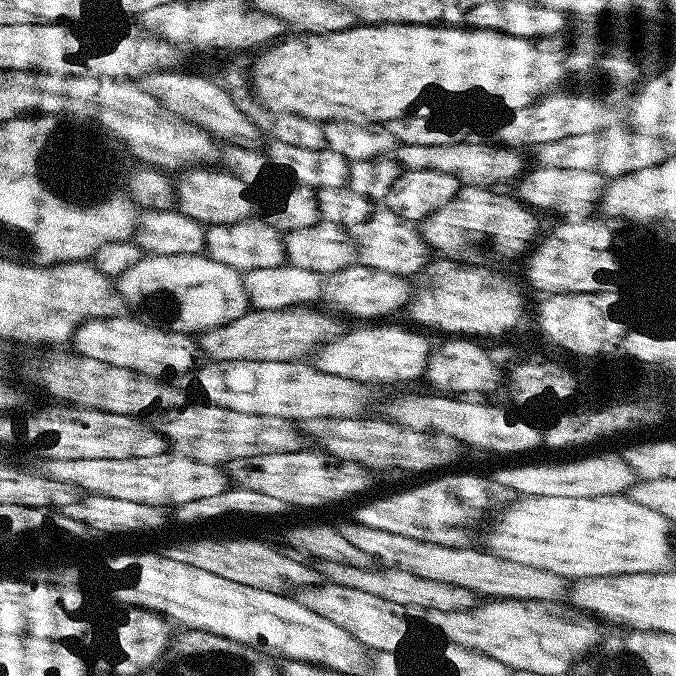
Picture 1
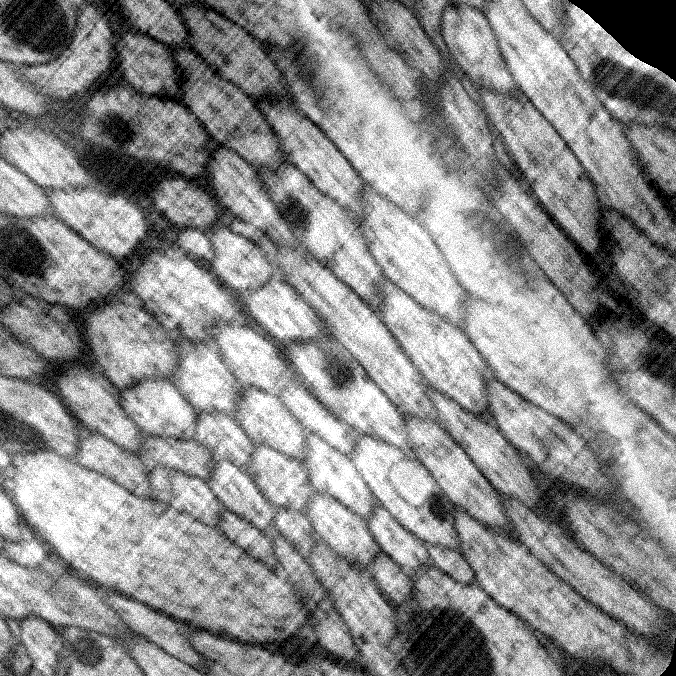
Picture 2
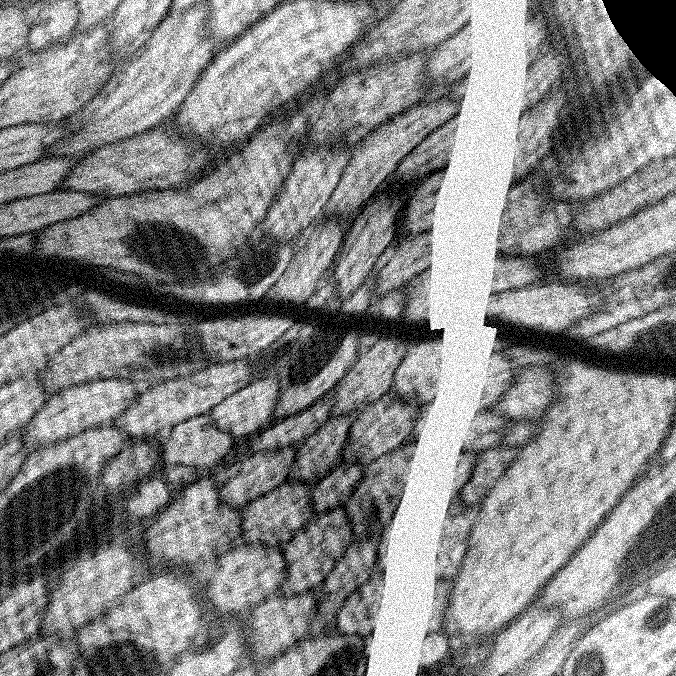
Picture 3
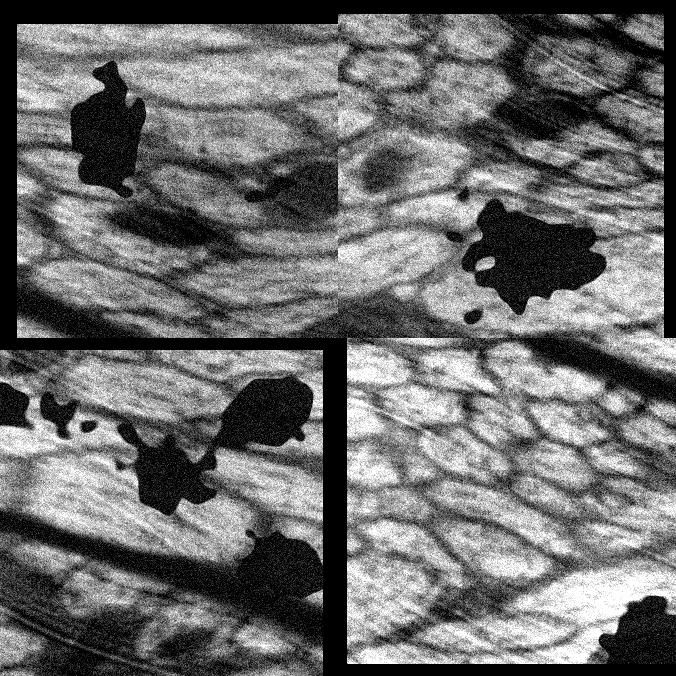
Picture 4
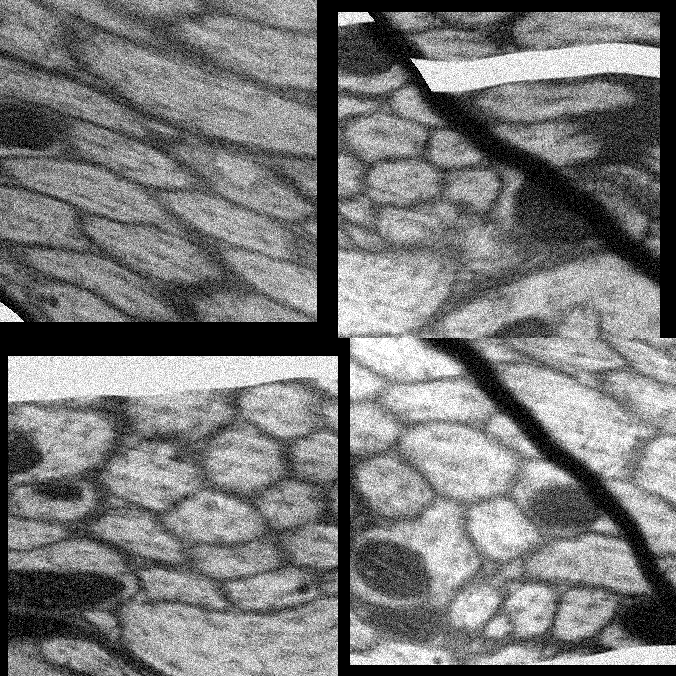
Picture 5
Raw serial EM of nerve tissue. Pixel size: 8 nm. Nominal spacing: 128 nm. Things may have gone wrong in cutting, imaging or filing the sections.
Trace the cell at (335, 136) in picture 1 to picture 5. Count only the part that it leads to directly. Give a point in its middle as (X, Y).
(288, 589)

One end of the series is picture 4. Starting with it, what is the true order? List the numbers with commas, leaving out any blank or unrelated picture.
4, 1, 2, 5, 3

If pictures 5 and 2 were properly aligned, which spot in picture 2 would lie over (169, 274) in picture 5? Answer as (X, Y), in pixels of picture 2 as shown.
(517, 439)

